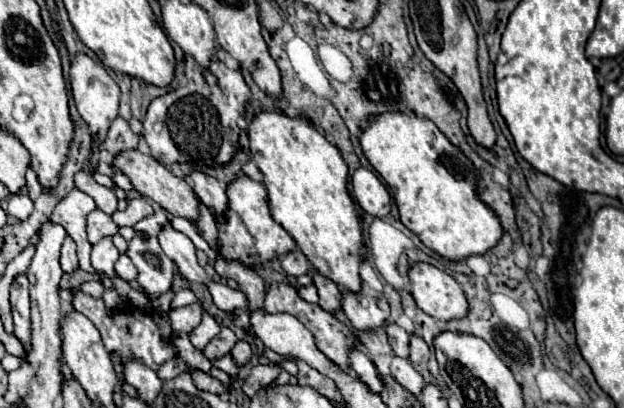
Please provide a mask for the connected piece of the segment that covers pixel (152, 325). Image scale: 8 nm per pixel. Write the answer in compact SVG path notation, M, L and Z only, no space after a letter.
M80 288L70 290L72 294L72 308L84 316L88 316L94 326L100 330L102 334L102 342L104 346L110 346L110 354L118 354L122 364L126 364L126 360L138 360L142 364L146 364L152 370L158 370L164 362L172 360L174 356L178 356L176 346L172 344L172 338L164 338L160 334L160 328L154 320L154 312L144 312L136 306L128 306L124 304L122 310L110 310L104 306L102 298L94 298L86 292L82 292Z

